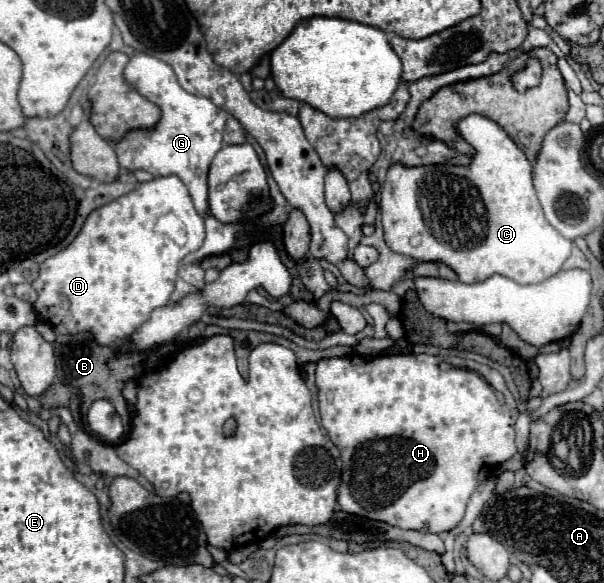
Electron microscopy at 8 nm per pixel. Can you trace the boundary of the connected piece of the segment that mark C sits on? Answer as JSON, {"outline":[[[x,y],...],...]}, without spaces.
{"outline":[[[468,114],[456,124],[460,136],[475,150],[470,166],[442,164],[404,168],[402,164],[394,164],[388,170],[380,198],[386,244],[394,252],[412,256],[418,262],[444,262],[456,272],[458,280],[466,284],[486,280],[492,274],[508,276],[520,284],[538,284],[560,272],[570,256],[572,242],[556,232],[556,228],[544,218],[532,186],[532,166],[524,152],[486,116]]]}

